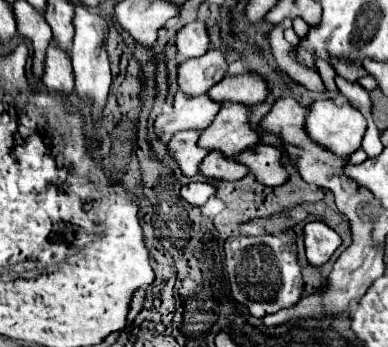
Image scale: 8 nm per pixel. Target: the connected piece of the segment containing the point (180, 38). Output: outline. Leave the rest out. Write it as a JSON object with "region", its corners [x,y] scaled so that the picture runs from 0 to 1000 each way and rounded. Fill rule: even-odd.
{"region":[[[497,61],[472,84],[461,84],[451,101],[451,141],[456,141],[456,164],[472,176],[492,164],[518,164],[523,153],[534,153],[539,107],[534,107],[528,72],[518,61]]]}

